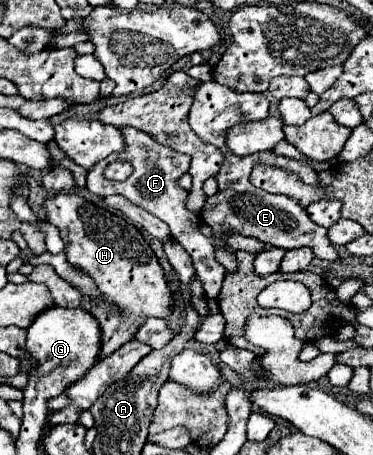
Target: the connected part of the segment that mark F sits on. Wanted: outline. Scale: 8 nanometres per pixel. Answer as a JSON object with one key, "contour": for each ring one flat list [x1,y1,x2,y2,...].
{"contour":[[125,128,121,132,123,132,123,136,127,140,127,150,121,156,115,154,115,158,123,160,123,162,129,162,133,166,133,174,125,182,105,180,103,170,105,170,107,164,101,160,101,164,97,164,87,174,87,188,97,196,121,194,121,196,129,198,133,204,137,204,137,206,145,208,147,212,155,214,157,218,161,218,171,228,171,236,191,256,193,266,195,266,195,274,199,276,199,282,203,286,205,296,207,298,217,298,219,290,221,290,221,282,225,278,225,268,215,258,215,250,217,250,215,244,219,244,219,240,215,240,215,232,211,232,213,230,211,226,205,224,205,230,199,230,201,218,187,208,189,192,179,188,179,184,177,184,179,178,188,172,191,158,185,154,179,154,179,152,175,152,171,148,165,148,161,144,155,144,151,140,151,136,147,136,145,132,139,132,135,128]]}

